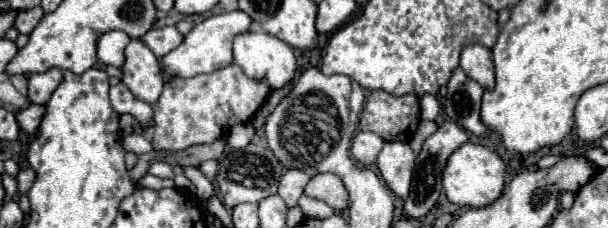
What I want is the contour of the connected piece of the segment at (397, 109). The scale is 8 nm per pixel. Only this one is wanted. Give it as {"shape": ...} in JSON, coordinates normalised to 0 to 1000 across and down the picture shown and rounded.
{"shape":[[[612,399],[592,513],[592,575],[612,575],[632,618],[674,618],[691,522],[691,452],[681,408],[651,425]]]}

